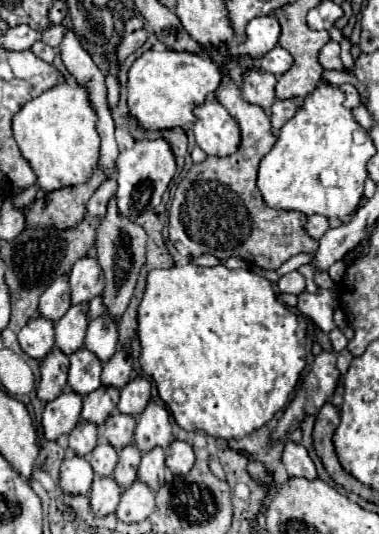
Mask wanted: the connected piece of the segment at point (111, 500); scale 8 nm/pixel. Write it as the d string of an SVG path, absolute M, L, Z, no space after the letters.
M95 477L91 485L91 507L95 515L103 517L107 513L113 513L119 505L121 487L113 477Z

